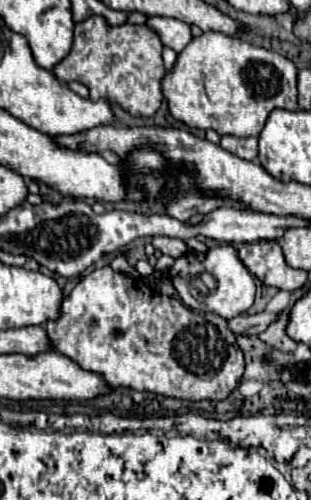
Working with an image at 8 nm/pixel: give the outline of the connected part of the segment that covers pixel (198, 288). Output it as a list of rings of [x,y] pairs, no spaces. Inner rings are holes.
[[[232,244],[216,246],[206,254],[188,252],[174,262],[174,266],[168,270],[168,276],[172,278],[172,284],[180,294],[182,302],[198,312],[214,312],[230,320],[244,314],[254,304],[254,294],[256,294],[254,278],[238,258],[238,252]],[[172,272],[176,272],[174,278]]]

